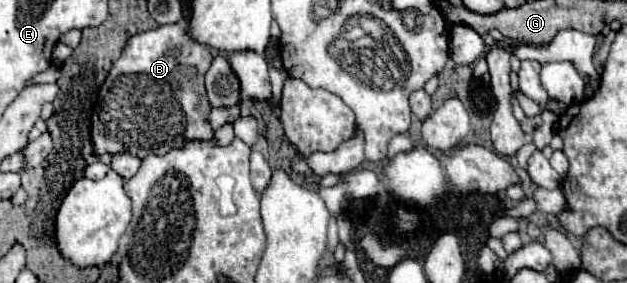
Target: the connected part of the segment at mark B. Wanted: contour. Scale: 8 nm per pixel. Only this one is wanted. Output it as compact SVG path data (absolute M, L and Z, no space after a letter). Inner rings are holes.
M162 25L154 31L132 35L120 55L120 59L110 69L98 97L100 97L100 113L98 109L92 115L92 145L94 155L102 157L104 153L120 155L120 153L132 153L138 159L144 159L148 155L164 155L170 149L182 149L186 141L210 141L214 137L214 131L210 127L208 115L210 115L210 101L204 89L204 75L212 65L212 53L204 47L192 41L188 37L186 27L176 25ZM178 107L182 107L184 123L178 125Z

